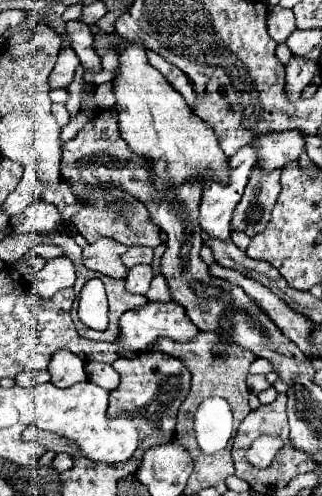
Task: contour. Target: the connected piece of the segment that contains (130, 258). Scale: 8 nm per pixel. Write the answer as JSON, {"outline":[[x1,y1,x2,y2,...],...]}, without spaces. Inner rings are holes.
{"outline":[[131,247,123,255,123,263,127,263,127,267,135,267,139,263,151,265,151,261,153,261,153,249,151,247]]}

